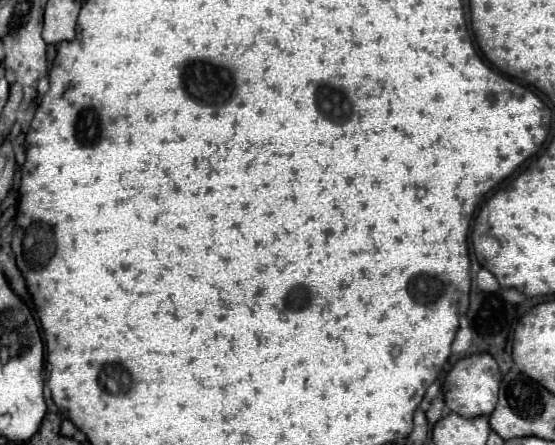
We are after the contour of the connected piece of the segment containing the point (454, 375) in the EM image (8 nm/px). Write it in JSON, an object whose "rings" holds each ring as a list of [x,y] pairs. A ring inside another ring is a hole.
{"rings":[[[470,354],[466,358],[460,358],[450,368],[442,384],[442,396],[452,412],[464,418],[474,418],[474,416],[488,416],[494,410],[498,388],[500,388],[500,370],[496,360],[490,354]]]}

